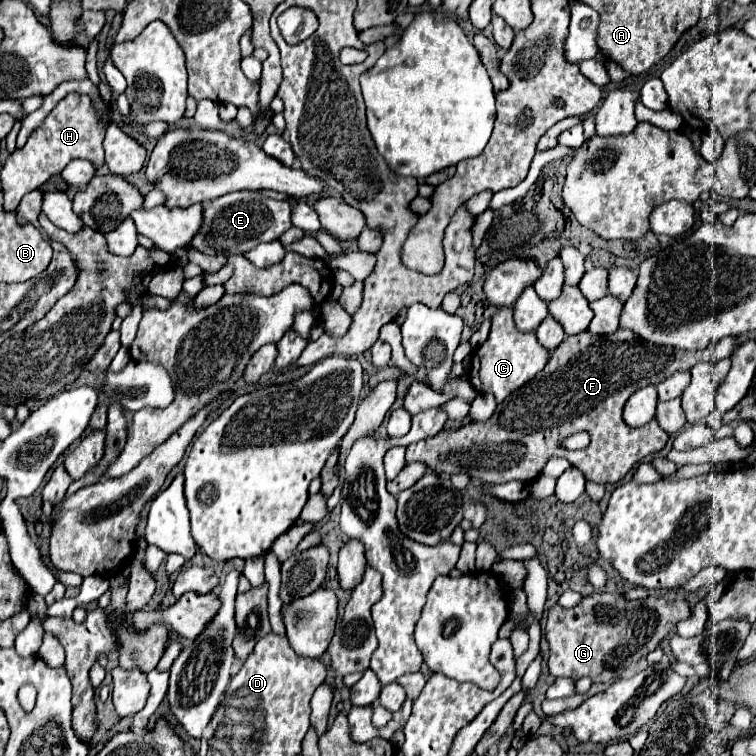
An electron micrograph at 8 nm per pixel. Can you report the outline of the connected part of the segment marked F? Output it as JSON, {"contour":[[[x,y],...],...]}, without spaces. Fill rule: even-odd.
{"contour":[[[618,327],[616,333],[612,335],[592,335],[590,331],[582,331],[576,335],[566,337],[552,353],[546,363],[546,367],[526,385],[522,385],[518,391],[508,395],[502,405],[498,403],[496,411],[488,421],[472,421],[464,425],[464,447],[452,447],[448,445],[448,437],[444,431],[440,431],[434,437],[410,443],[406,447],[406,461],[420,461],[434,469],[438,475],[440,473],[466,473],[474,481],[482,483],[508,483],[512,479],[522,481],[522,483],[532,483],[540,471],[544,469],[546,461],[550,457],[564,457],[572,467],[578,467],[586,479],[590,481],[600,481],[600,483],[618,483],[624,479],[636,463],[640,463],[644,457],[658,453],[664,449],[668,441],[668,433],[664,433],[658,423],[652,421],[646,425],[646,429],[632,429],[624,423],[622,419],[622,407],[626,399],[646,387],[646,385],[656,385],[670,377],[676,371],[690,371],[696,363],[700,361],[720,361],[730,355],[734,349],[736,339],[720,339],[720,343],[714,343],[712,347],[706,347],[704,351],[684,351],[684,349],[674,349],[674,347],[662,347],[648,343],[634,335],[630,329]],[[576,431],[588,431],[590,435],[590,445],[582,451],[566,451],[558,445],[560,439],[576,433]]]}

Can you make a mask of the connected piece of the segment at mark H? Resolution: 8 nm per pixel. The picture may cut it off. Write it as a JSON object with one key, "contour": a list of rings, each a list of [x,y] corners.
{"contour":[[[100,83],[98,93],[106,105],[106,113],[100,113],[94,107],[94,101],[90,95],[84,93],[68,93],[60,103],[54,107],[52,113],[46,115],[44,123],[32,131],[28,137],[26,145],[18,151],[14,151],[4,167],[2,167],[2,191],[4,191],[4,209],[14,211],[16,205],[24,195],[34,189],[40,189],[44,185],[56,187],[56,191],[68,191],[68,185],[58,179],[60,171],[66,167],[68,161],[72,159],[87,159],[92,162],[97,170],[105,162],[104,149],[102,149],[102,139],[106,127],[112,123],[112,91],[108,85]]]}

